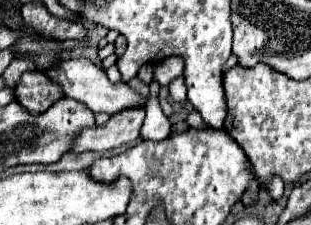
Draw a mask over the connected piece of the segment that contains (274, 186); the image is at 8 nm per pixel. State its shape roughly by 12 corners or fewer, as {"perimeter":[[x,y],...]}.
{"perimeter":[[272,178],[262,184],[274,200],[282,196],[284,182],[280,178]]}

